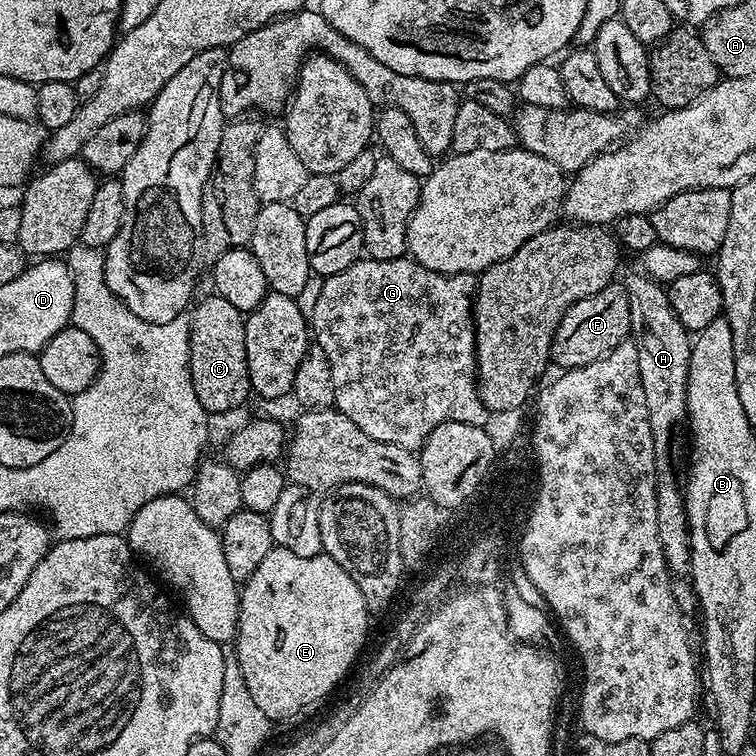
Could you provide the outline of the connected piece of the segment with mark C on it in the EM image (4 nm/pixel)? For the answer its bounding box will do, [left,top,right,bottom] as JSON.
[188,294,252,414]

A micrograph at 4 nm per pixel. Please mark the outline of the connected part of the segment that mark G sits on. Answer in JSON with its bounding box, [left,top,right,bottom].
[310,258,490,450]

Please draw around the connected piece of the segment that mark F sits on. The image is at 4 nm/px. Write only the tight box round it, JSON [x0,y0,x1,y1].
[551,282,631,370]

